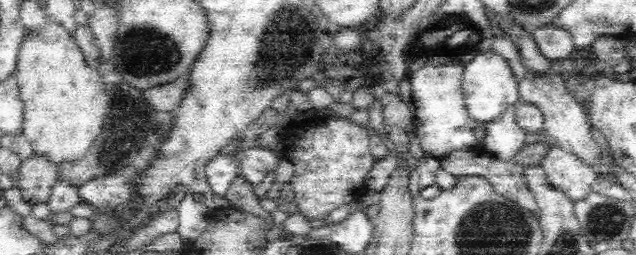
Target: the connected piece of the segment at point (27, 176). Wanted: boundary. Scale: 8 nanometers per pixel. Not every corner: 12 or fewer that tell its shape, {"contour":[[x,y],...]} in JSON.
{"contour":[[48,16],[21,42],[17,188],[46,204],[57,165],[102,133],[105,87]]}

